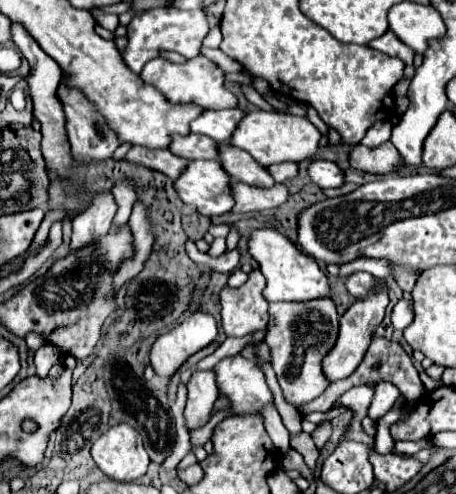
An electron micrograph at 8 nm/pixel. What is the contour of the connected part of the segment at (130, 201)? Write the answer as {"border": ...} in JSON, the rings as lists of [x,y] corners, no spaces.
{"border":[[[123,182],[123,184],[115,186],[113,196],[115,196],[115,202],[117,202],[119,210],[117,210],[112,224],[117,227],[122,227],[129,221],[131,211],[133,210],[133,204],[135,204],[135,192],[133,192],[131,186],[127,186],[127,182]]]}

